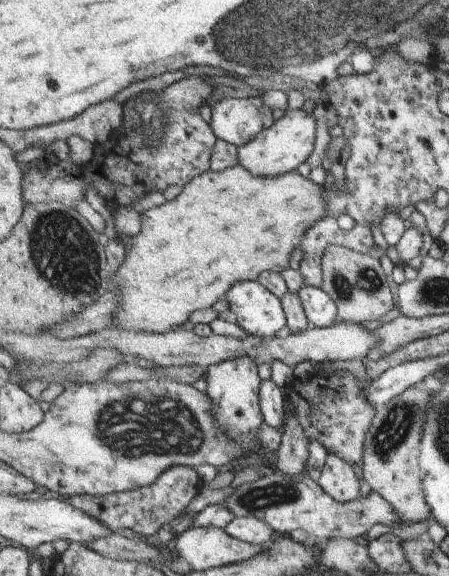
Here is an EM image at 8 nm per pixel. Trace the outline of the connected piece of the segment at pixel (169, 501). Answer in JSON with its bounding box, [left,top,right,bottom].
[67,466,202,538]

